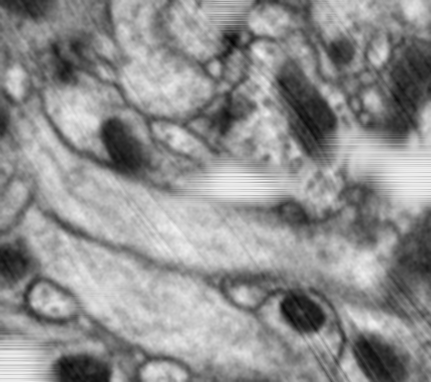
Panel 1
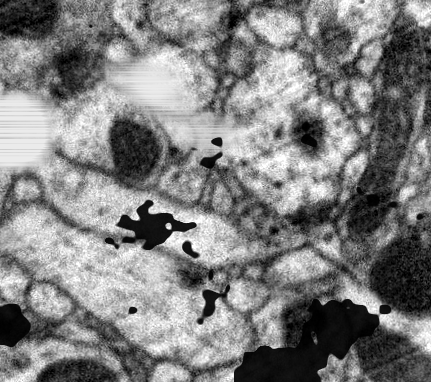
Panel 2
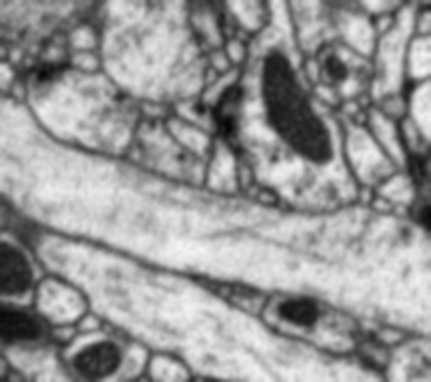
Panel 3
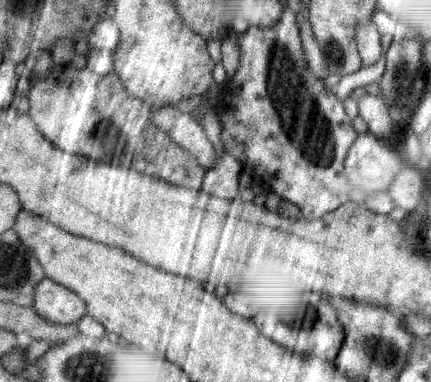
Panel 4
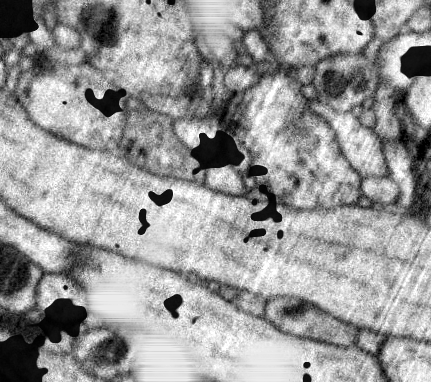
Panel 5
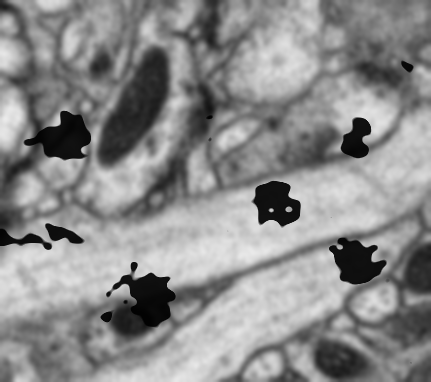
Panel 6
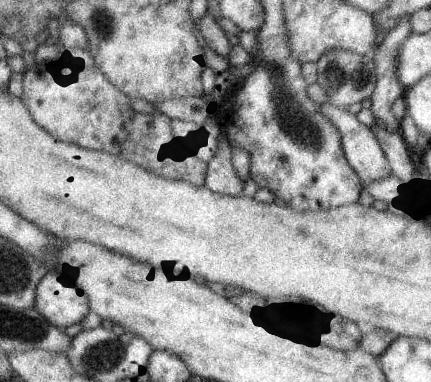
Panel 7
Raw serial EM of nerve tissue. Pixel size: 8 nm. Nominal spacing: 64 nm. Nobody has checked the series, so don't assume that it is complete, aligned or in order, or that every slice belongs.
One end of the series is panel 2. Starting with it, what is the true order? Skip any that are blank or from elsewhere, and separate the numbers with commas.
2, 1, 4, 6, 3, 7, 5

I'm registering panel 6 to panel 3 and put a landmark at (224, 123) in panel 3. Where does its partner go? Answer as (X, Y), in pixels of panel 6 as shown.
(201, 119)

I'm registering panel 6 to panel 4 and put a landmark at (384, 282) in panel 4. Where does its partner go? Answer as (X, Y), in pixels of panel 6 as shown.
(38, 285)

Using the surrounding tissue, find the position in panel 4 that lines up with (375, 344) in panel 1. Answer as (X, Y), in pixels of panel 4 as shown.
(377, 336)

